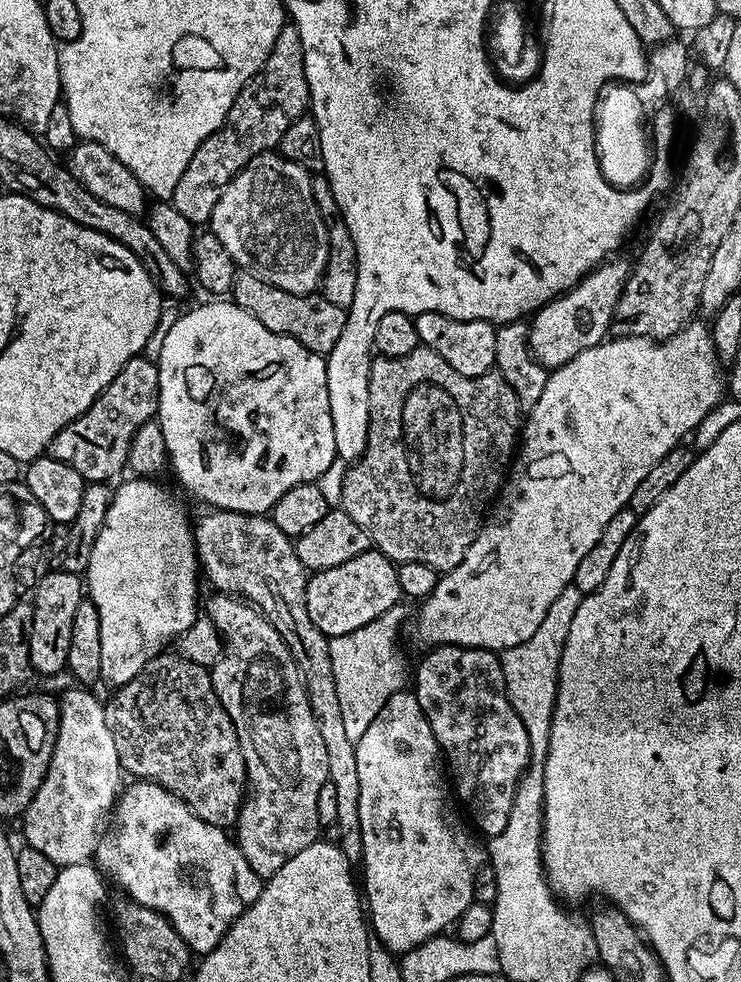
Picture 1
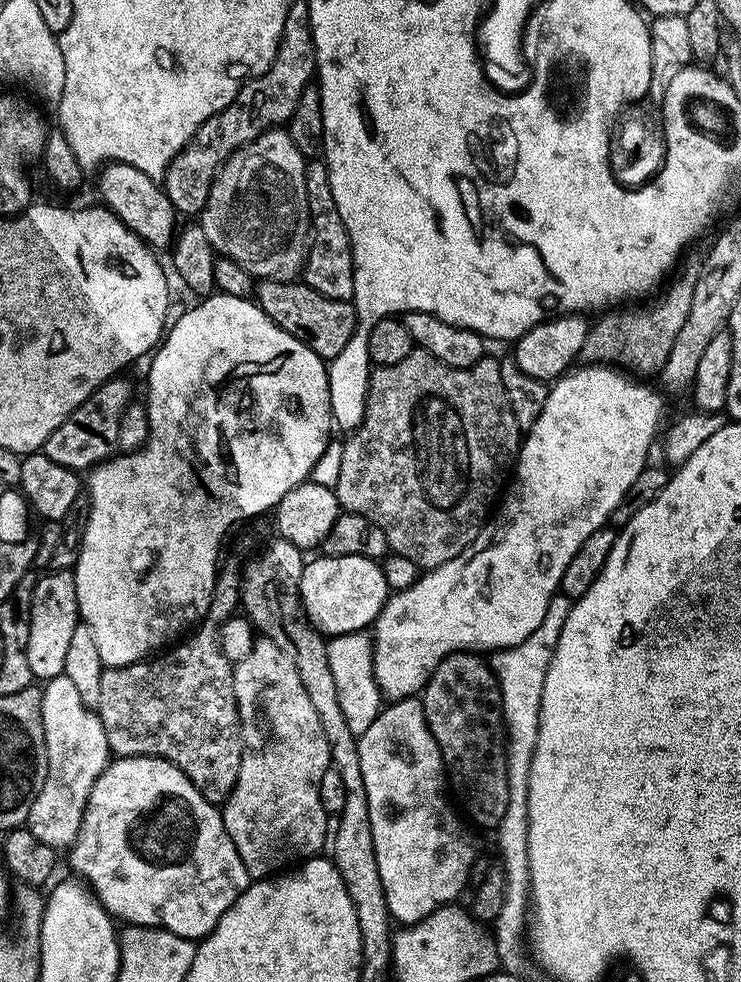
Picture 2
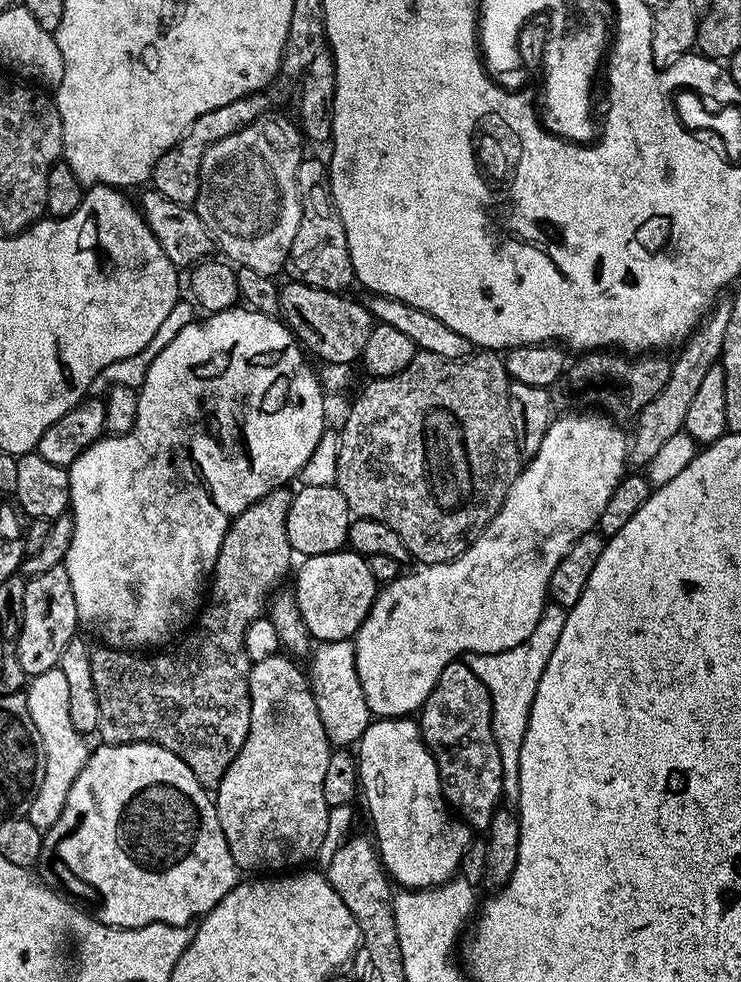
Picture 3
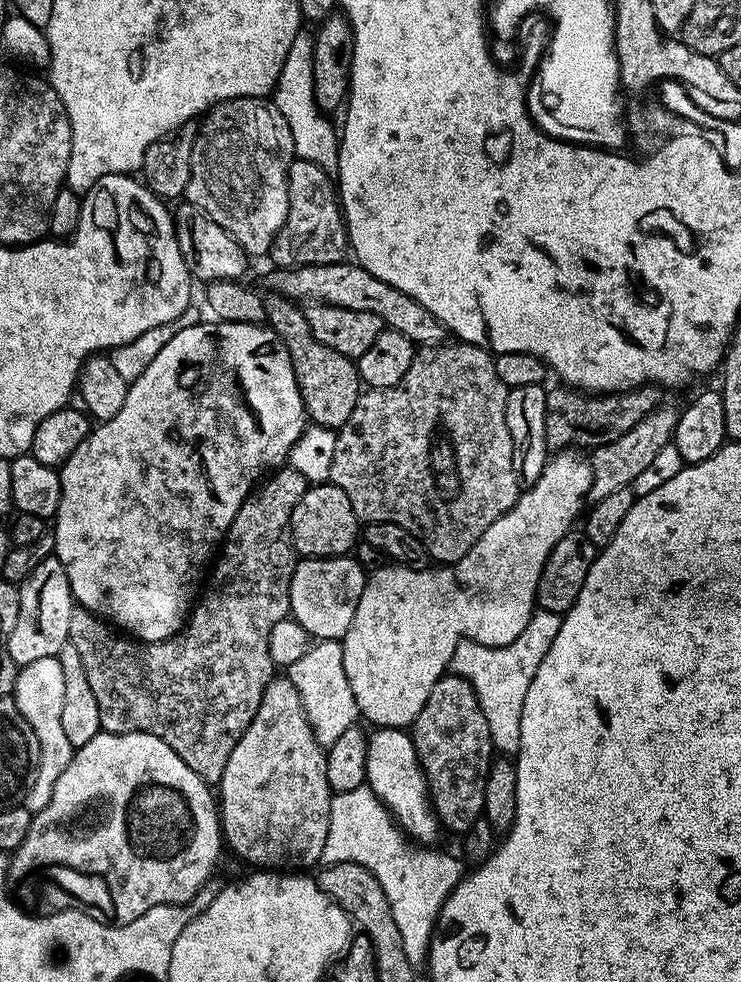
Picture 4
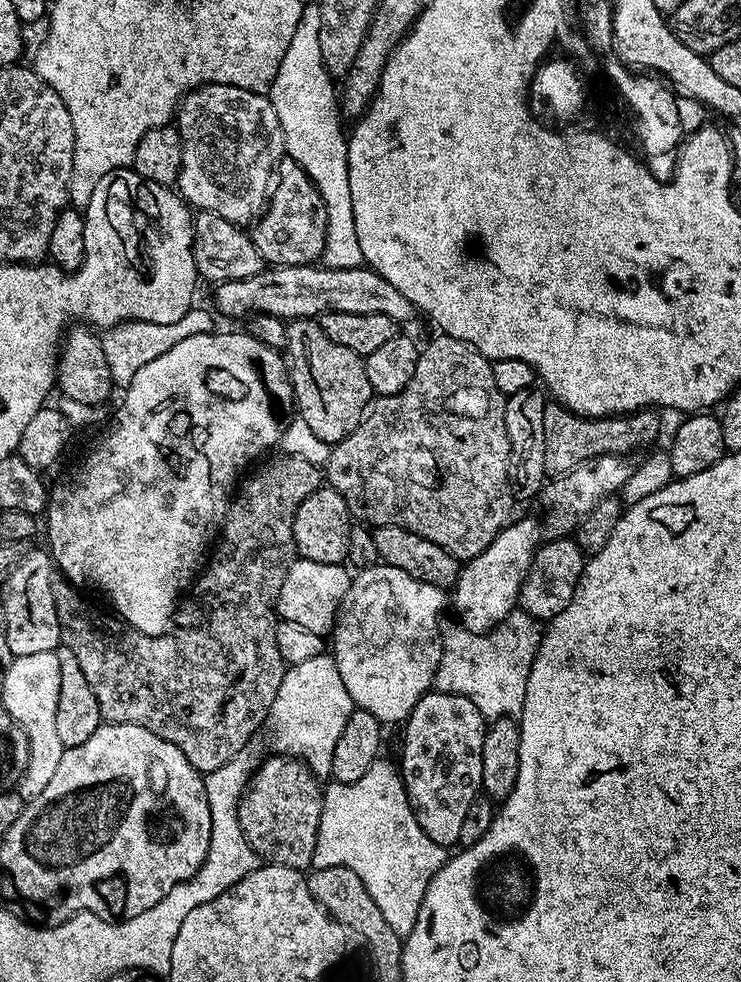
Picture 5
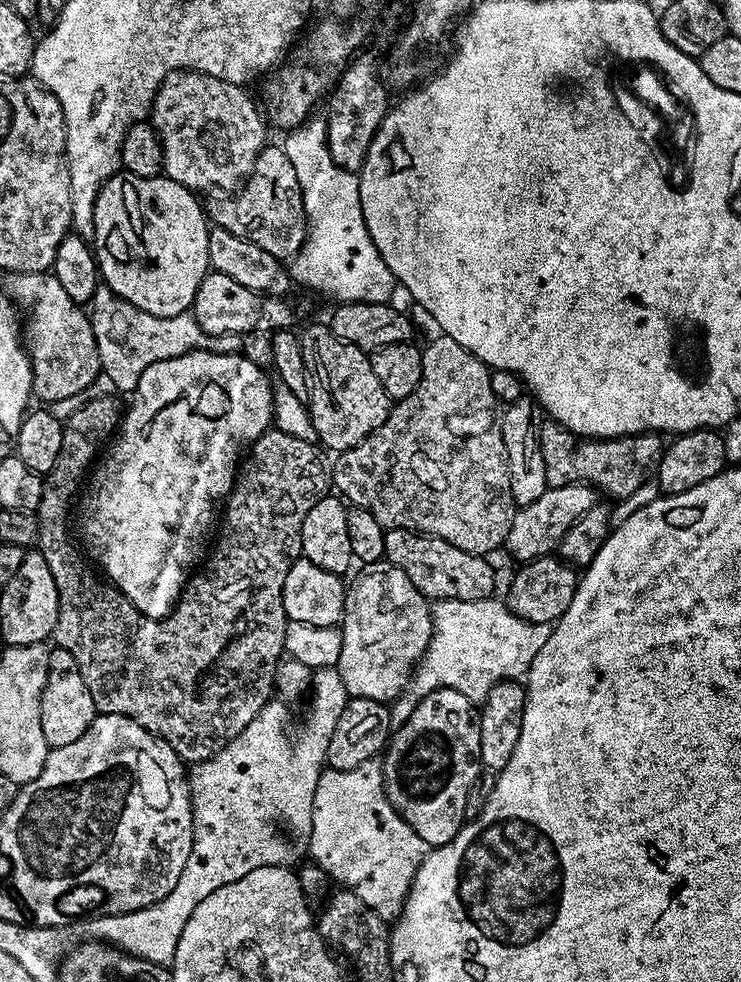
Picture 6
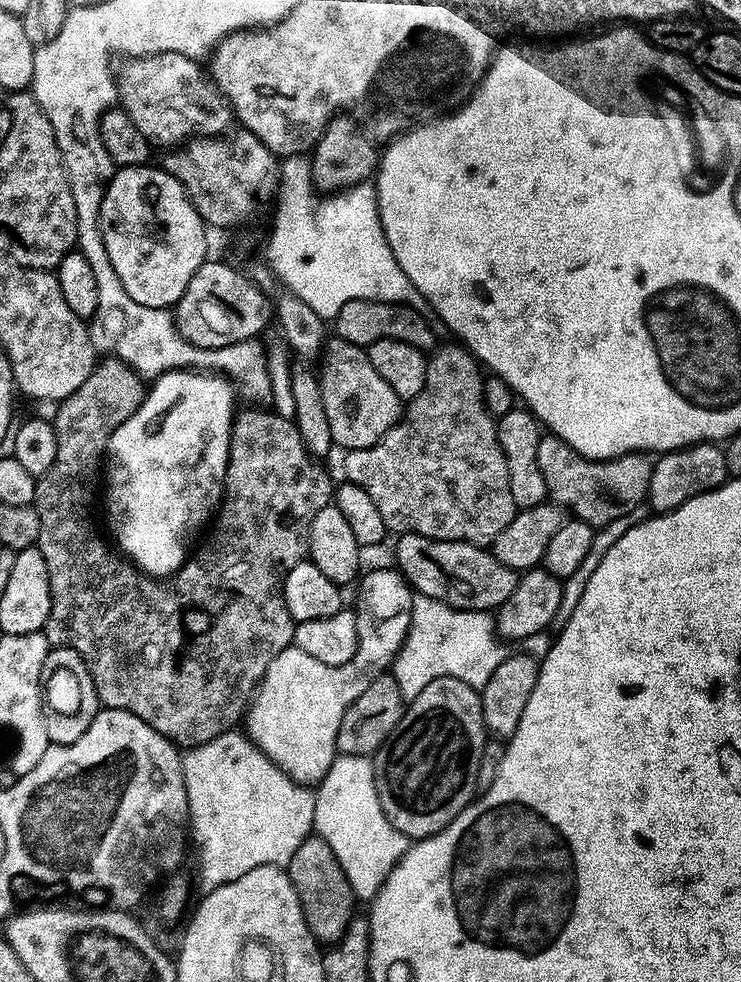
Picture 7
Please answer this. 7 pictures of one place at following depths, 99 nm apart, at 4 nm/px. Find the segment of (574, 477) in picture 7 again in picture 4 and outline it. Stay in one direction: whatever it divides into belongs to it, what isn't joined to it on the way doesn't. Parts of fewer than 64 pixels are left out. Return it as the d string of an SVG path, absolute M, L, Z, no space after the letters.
M571 386L559 387L549 387L546 391L544 419L546 422L544 437L548 445L556 450L564 450L569 446L591 450L602 444L610 444L634 426L638 426L638 422L642 422L646 414L660 407L666 396L665 389L659 386L641 386L611 394L585 394Z

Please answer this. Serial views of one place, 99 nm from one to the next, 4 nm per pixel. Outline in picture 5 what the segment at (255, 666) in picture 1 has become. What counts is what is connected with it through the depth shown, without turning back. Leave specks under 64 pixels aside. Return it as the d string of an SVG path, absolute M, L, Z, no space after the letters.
M279 754L269 757L269 760L264 760L261 764L259 761L258 767L248 779L244 797L240 800L238 822L242 826L242 834L249 846L259 854L261 861L287 868L311 869L324 801L321 781L313 776L303 760Z

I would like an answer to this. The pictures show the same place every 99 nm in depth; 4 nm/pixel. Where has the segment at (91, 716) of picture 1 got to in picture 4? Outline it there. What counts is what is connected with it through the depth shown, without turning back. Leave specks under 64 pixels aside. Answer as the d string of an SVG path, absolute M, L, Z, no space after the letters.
M59 656L38 658L38 662L23 665L17 671L16 684L12 687L12 696L18 710L26 722L34 730L40 747L38 770L34 774L34 782L26 794L23 807L29 808L33 814L40 812L46 802L50 802L50 794L54 794L54 786L62 775L62 770L70 766L74 749L62 730L62 701L66 691L66 681L62 675L62 662Z

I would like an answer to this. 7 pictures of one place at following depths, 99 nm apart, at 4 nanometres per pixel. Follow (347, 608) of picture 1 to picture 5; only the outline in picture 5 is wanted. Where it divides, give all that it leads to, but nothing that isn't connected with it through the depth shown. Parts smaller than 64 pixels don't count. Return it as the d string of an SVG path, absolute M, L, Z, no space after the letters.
M293 559L282 582L279 615L290 622L298 622L298 626L306 626L306 630L314 630L314 634L327 637L335 629L352 590L353 577L348 576L347 571L344 564Z

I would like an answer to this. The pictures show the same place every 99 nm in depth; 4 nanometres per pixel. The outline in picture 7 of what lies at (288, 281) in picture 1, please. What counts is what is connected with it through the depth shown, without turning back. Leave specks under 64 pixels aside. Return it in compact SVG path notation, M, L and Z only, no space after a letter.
M159 52L153 56L138 56L128 58L118 68L118 100L126 113L142 130L142 134L153 145L172 144L168 146L180 146L193 138L220 138L231 124L234 124L234 113L228 100L218 90L211 75L204 72L199 63L191 60L186 54L174 54L173 52Z

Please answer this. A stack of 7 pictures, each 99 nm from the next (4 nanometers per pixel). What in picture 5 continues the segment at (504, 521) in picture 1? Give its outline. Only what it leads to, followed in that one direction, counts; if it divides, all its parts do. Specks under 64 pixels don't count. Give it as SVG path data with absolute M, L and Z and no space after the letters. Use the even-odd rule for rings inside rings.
M520 520L508 525L490 542L482 554L463 565L460 579L454 586L456 604L464 611L467 625L474 630L491 630L504 623L517 611L520 587L542 543L542 528L532 520ZM383 562L359 569L358 575L353 579L346 611L334 629L334 655L338 674L342 674L342 682L346 682L346 690L350 690L353 705L361 712L374 714L381 725L399 725L407 721L414 706L418 706L424 693L434 685L434 674L438 670L438 662L442 662L446 639L445 633L440 633L444 607L448 604L444 596L447 596L445 589L418 578L410 578L406 570L398 570Z

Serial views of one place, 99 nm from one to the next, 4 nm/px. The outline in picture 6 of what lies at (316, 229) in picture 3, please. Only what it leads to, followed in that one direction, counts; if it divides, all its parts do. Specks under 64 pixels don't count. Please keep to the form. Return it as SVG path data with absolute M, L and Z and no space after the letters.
M269 143L262 149L256 159L256 169L235 195L216 198L212 205L207 205L206 212L215 227L230 230L230 234L238 234L238 238L254 242L254 246L285 262L299 254L308 233L298 174L294 174L294 166L279 143Z

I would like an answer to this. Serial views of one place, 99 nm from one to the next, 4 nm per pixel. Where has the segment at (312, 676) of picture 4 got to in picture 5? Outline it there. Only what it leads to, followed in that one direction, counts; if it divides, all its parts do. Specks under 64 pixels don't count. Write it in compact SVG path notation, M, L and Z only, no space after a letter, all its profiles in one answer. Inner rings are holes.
M332 654L306 658L306 662L291 665L278 686L278 698L268 711L266 729L273 753L303 760L317 778L328 778L334 766L334 746L354 710L350 690L338 674L336 657ZM325 776L325 777L324 777Z

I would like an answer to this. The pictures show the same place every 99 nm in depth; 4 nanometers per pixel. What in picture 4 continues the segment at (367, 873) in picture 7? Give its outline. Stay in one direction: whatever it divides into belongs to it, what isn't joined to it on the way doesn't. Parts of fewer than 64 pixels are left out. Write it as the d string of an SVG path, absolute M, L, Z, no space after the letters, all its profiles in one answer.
M365 786L333 795L330 831L326 833L326 846L322 846L320 864L354 862L366 866L366 870L378 878L378 886L382 886L386 902L390 902L390 914L394 914L398 934L402 934L402 950L406 950L406 958L410 958L413 966L427 961L428 947L442 906L466 875L465 865L459 859L456 861L450 853L434 849L410 842L372 788Z

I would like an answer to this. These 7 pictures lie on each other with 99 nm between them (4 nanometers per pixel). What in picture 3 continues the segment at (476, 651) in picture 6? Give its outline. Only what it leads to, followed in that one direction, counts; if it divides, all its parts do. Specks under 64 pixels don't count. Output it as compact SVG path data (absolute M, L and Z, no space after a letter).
M549 602L544 605L538 626L534 626L526 642L501 652L474 652L466 660L470 670L482 678L482 686L486 686L492 699L492 733L498 746L498 758L502 758L502 786L504 796L512 802L520 798L520 759L526 726L530 722L530 706L534 706L534 694L538 682L542 682L542 670L546 670L546 662L550 662L554 646L558 646L558 637L562 634L562 626L566 626L567 617L566 609Z

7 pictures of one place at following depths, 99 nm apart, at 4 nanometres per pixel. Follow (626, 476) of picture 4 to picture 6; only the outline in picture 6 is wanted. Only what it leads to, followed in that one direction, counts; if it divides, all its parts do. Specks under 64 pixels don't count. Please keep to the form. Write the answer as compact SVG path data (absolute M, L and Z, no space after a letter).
M567 484L557 488L548 488L538 498L538 502L530 502L530 506L517 508L514 514L514 522L510 522L510 534L506 534L503 547L508 548L510 555L516 562L537 560L543 556L551 556L559 549L562 542L562 534L586 514L598 502L598 496L589 485Z

